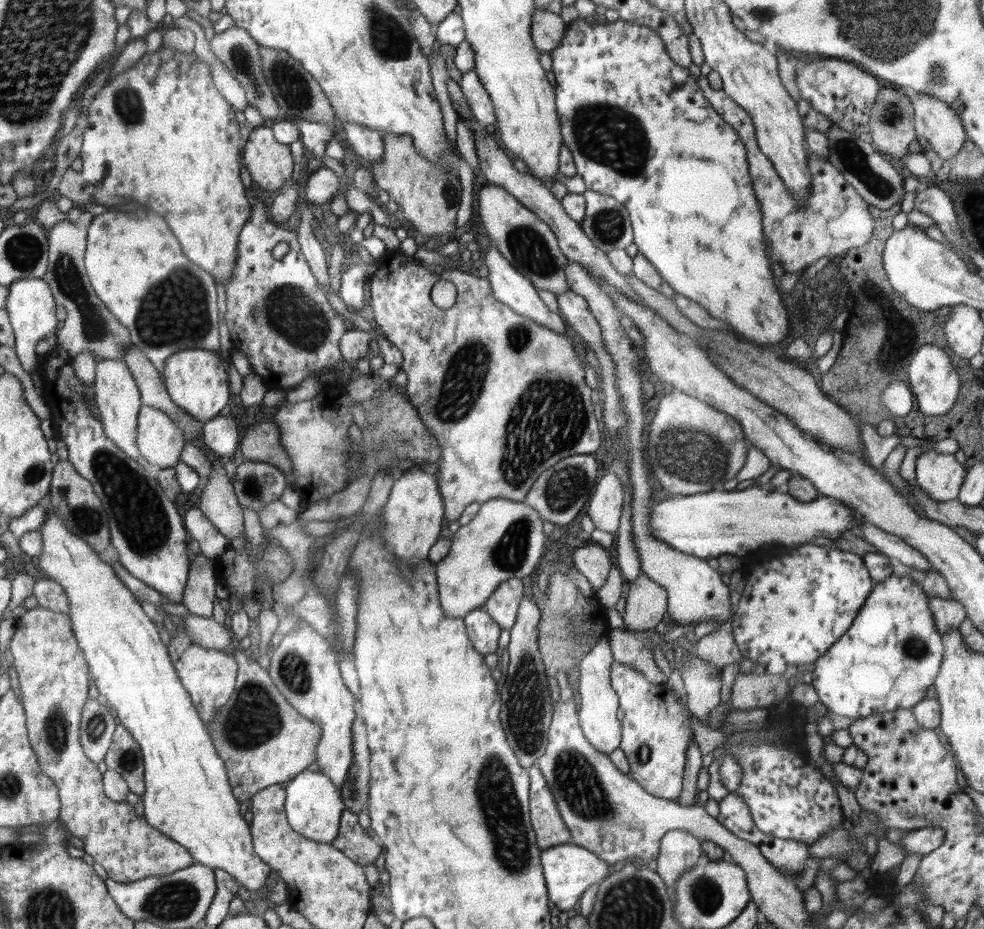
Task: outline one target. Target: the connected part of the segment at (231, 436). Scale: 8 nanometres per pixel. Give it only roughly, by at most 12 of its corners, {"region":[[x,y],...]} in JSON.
{"region":[[219,414],[203,424],[205,445],[232,457],[241,442],[235,420]]}

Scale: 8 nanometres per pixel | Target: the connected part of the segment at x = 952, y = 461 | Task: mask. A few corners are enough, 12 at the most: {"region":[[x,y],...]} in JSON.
{"region":[[953,454],[916,458],[916,482],[932,500],[959,495],[966,470]]}

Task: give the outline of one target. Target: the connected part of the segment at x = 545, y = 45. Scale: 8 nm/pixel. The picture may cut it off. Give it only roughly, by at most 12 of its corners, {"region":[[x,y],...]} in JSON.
{"region":[[542,8],[532,14],[531,35],[542,53],[564,40],[567,23]]}

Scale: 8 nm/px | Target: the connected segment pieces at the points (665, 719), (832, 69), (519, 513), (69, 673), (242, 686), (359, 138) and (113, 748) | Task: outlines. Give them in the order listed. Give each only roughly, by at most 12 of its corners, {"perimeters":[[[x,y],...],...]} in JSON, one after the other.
{"perimeters":[[[612,663],[628,776],[683,792],[690,718],[674,691]],[[834,58],[799,65],[801,96],[871,144],[880,80]],[[490,499],[435,566],[448,618],[535,576],[549,544],[528,504]],[[67,614],[16,618],[7,656],[58,819],[119,883],[193,856],[103,792],[83,751],[88,663]],[[254,653],[208,723],[232,793],[250,802],[316,761],[322,732]],[[344,122],[349,147],[371,164],[382,162],[381,132]],[[116,725],[104,761],[129,792],[145,794],[140,745]]]}

